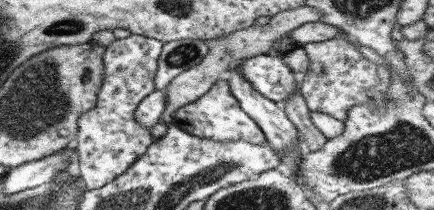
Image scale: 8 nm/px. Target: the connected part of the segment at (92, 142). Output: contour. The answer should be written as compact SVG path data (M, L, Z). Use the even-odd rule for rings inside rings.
M132 34L123 39L115 39L103 55L104 81L98 92L95 108L88 110L79 117L78 133L74 147L77 152L76 171L82 179L83 185L88 189L98 189L113 182L120 174L123 174L135 161L147 152L153 143L153 137L149 128L135 120L135 109L140 100L156 90L154 78L157 72L157 63L164 42L154 38L147 38Z

